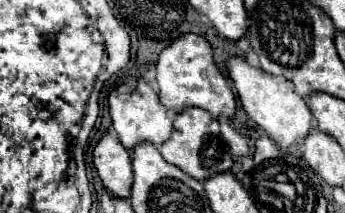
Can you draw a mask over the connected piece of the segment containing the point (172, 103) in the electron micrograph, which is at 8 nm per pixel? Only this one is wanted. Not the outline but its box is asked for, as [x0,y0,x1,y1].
[156,33,234,119]

